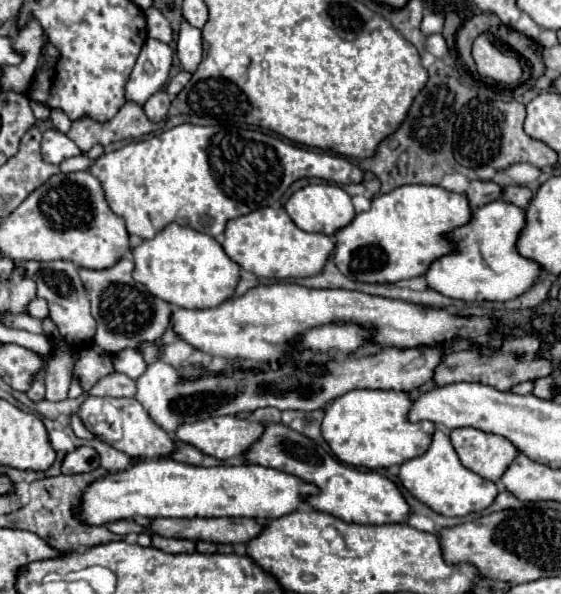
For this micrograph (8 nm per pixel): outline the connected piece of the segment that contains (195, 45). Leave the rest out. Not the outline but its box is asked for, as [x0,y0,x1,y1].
[176,19,202,73]

